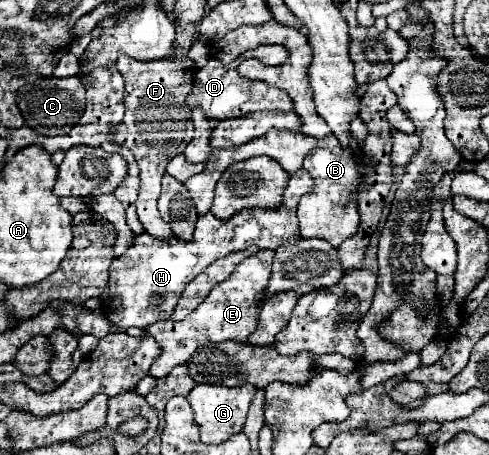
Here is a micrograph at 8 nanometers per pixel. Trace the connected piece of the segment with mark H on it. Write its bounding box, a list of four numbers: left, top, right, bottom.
[102,169,314,329]

